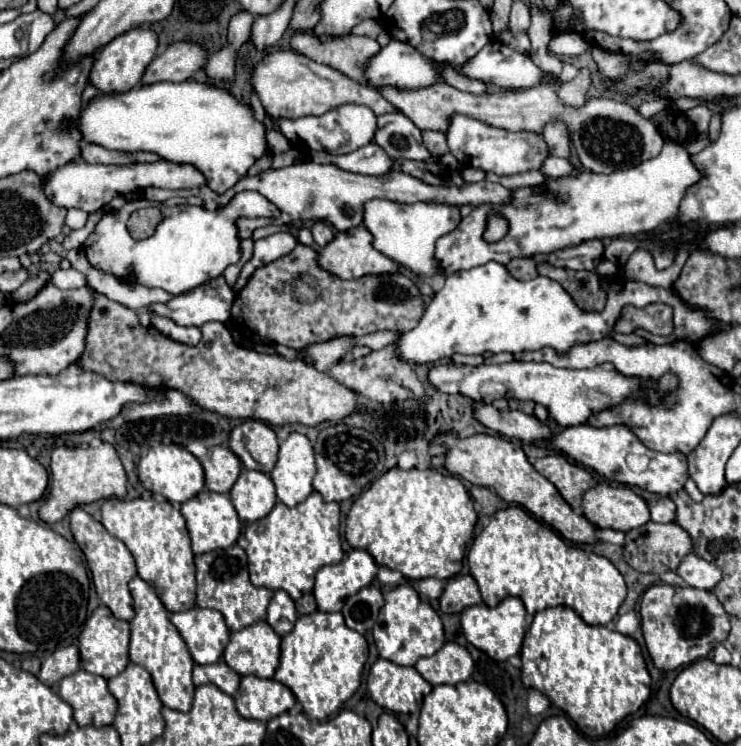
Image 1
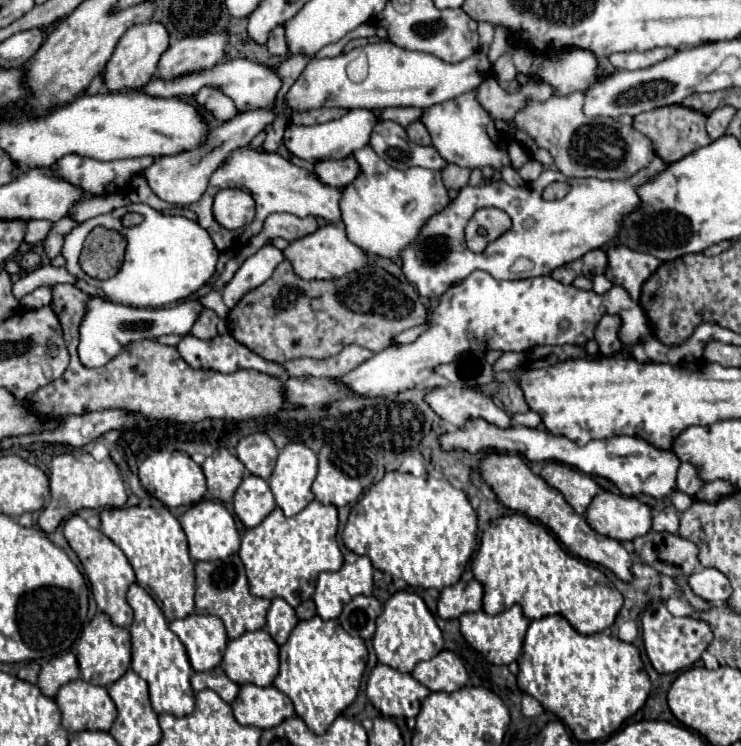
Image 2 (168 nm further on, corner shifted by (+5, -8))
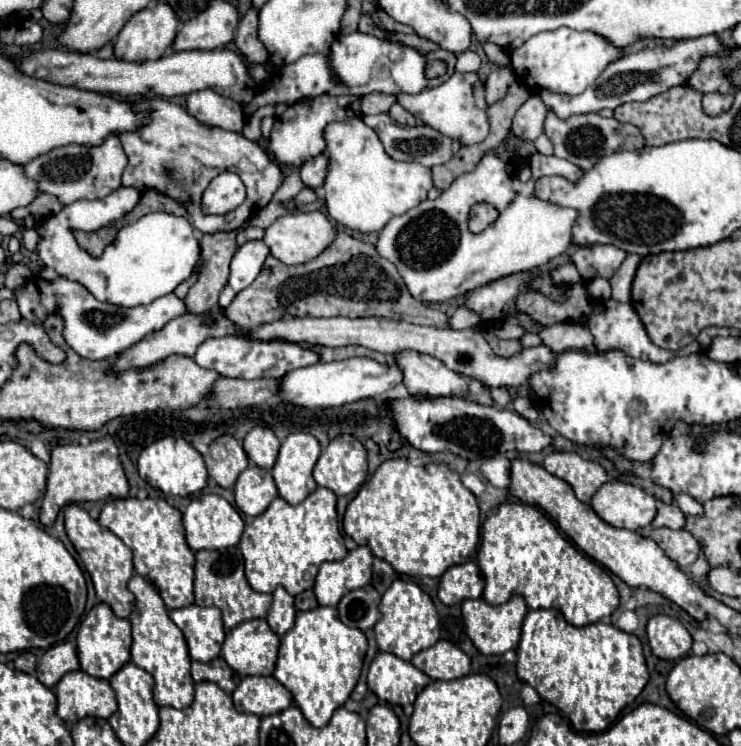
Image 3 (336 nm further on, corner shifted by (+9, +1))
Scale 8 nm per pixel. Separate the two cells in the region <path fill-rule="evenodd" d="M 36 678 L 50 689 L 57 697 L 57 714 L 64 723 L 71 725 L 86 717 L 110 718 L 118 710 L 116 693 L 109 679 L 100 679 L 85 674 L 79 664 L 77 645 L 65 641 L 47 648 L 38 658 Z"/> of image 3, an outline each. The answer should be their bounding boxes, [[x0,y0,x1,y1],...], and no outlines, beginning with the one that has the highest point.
[[36,641,81,689],[53,669,118,725]]

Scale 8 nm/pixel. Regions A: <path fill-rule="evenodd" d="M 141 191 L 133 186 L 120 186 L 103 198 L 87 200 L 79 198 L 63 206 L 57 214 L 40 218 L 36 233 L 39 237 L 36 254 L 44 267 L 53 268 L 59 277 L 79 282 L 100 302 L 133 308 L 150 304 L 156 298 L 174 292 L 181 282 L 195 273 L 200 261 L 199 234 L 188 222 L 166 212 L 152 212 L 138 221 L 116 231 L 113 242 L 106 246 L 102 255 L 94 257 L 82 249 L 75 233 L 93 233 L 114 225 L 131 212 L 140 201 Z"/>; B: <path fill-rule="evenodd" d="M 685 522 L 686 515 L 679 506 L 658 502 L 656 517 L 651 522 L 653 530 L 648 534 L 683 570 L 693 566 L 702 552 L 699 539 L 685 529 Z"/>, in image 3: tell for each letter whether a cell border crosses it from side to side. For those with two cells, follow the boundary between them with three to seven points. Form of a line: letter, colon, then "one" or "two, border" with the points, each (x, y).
A: one
B: two, border (653, 528), (665, 526), (671, 529), (684, 529)

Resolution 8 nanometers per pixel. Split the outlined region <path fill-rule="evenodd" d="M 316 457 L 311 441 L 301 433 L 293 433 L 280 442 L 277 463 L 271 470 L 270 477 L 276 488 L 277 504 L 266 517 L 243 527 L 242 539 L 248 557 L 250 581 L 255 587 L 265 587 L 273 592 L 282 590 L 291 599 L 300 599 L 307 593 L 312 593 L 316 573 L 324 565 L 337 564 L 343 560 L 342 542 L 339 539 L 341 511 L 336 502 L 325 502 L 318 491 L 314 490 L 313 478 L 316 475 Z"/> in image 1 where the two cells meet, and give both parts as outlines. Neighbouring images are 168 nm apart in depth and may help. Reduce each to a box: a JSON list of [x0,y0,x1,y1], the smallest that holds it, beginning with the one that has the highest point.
[[270,433,316,508],[242,491,343,599]]

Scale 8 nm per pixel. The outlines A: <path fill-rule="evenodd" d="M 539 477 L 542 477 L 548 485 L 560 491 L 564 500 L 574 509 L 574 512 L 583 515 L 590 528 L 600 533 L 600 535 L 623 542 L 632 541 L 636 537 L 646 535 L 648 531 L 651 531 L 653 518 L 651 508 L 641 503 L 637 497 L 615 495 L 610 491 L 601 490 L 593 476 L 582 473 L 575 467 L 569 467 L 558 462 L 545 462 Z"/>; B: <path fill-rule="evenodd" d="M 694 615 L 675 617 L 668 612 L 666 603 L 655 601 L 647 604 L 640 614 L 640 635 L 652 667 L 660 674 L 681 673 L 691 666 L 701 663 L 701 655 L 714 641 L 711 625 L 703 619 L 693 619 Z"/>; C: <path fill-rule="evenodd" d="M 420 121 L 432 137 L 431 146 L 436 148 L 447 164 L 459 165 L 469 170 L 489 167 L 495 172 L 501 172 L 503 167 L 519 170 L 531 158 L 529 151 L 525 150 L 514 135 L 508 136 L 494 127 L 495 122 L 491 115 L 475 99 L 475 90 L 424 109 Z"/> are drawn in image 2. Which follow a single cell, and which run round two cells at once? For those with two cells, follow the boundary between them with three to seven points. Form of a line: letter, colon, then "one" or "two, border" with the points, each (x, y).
A: two, border (600, 489), (587, 505), (583, 516)
B: one
C: one

